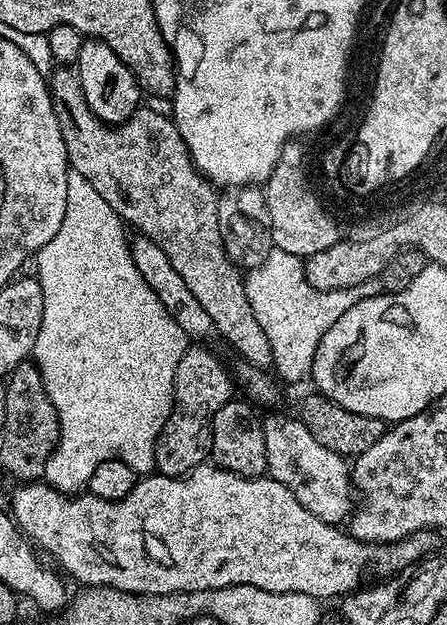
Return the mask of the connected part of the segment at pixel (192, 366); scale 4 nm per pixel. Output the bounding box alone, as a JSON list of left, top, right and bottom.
[155,343,233,477]

